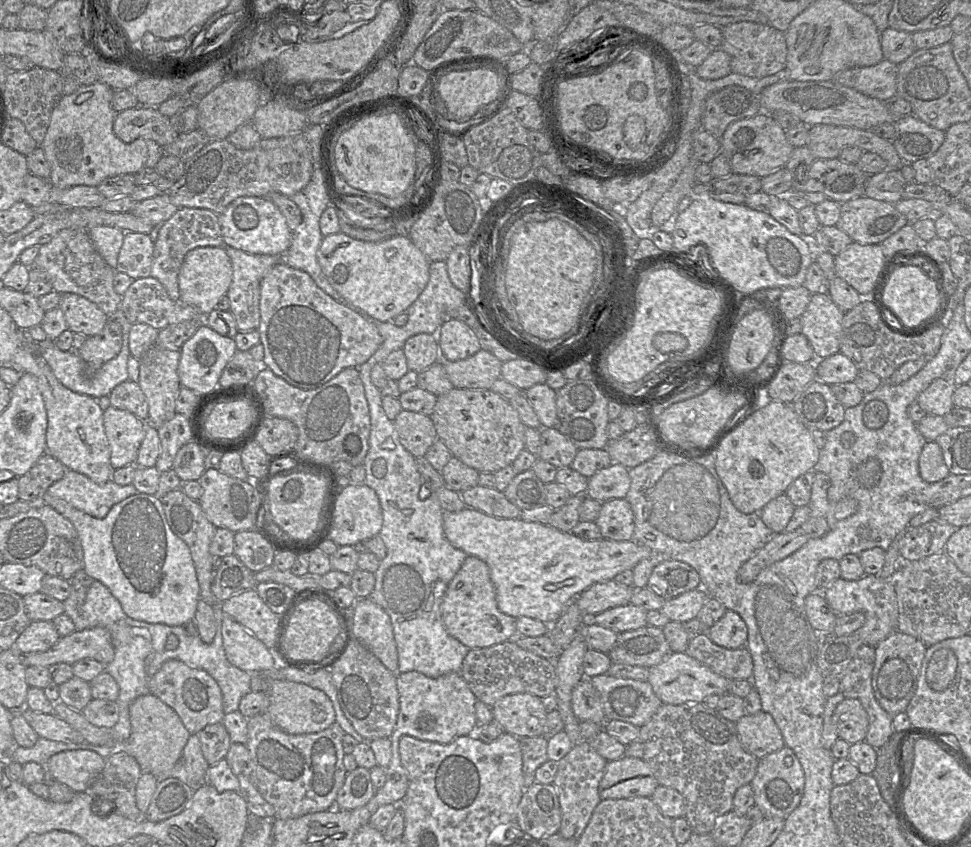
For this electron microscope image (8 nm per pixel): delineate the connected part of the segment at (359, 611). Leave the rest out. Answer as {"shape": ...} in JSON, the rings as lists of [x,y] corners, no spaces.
{"shape":[[[369,597],[358,598],[353,605],[353,620],[349,623],[353,638],[361,642],[382,664],[393,673],[398,670],[398,652],[393,627],[388,613]]]}

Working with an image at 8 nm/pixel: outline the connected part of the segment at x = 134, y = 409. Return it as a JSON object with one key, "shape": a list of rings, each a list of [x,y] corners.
{"shape":[[[124,381],[108,395],[110,406],[126,410],[142,421],[148,422],[148,403],[137,382]]]}

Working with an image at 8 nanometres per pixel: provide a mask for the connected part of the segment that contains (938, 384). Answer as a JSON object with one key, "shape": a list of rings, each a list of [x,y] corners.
{"shape":[[[949,377],[937,378],[918,395],[916,402],[927,415],[944,416],[954,407],[952,397],[955,388]]]}

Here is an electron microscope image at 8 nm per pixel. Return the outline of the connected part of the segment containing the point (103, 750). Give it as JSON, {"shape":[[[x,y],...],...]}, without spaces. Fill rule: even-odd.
{"shape":[[[95,580],[87,589],[86,598],[78,612],[76,619],[72,620],[76,631],[81,631],[93,627],[104,627],[110,635],[114,647],[114,659],[105,666],[108,672],[116,681],[119,687],[119,695],[116,700],[118,705],[119,718],[112,728],[112,736],[115,741],[114,746],[96,746],[86,742],[65,743],[48,740],[39,737],[36,744],[31,748],[15,746],[12,748],[11,760],[21,765],[28,762],[41,764],[46,769],[47,761],[55,754],[70,750],[90,750],[104,759],[123,745],[131,733],[129,717],[129,706],[139,696],[150,694],[149,680],[159,671],[164,662],[168,660],[179,660],[189,667],[206,671],[219,685],[223,698],[223,712],[229,714],[238,711],[239,703],[246,694],[251,691],[265,691],[266,680],[285,680],[306,684],[312,688],[323,691],[331,700],[336,715],[336,722],[342,730],[351,735],[358,743],[370,741],[362,737],[352,726],[344,715],[338,701],[336,687],[332,680],[330,669],[308,672],[287,666],[276,665],[268,671],[259,673],[249,673],[232,665],[224,651],[222,638],[223,613],[219,607],[215,609],[217,630],[211,643],[204,643],[198,635],[191,635],[184,626],[168,626],[161,623],[148,623],[130,618],[122,609],[120,602],[112,595],[110,590],[101,582]]]}

